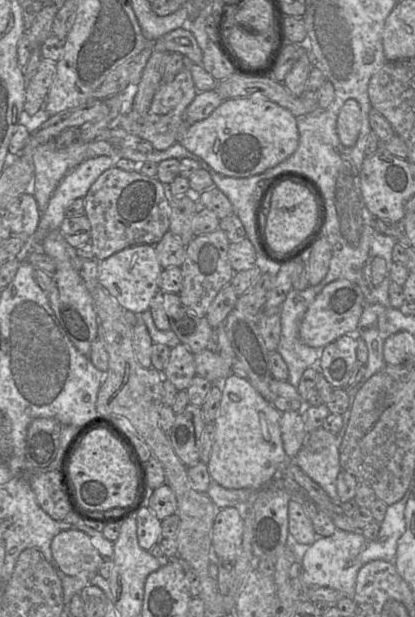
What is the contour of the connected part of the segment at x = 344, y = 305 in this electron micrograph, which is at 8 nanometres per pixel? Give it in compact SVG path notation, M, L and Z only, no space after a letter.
M348 280L328 283L316 295L299 326L299 336L306 345L321 349L344 335L355 335L365 307L361 288Z

